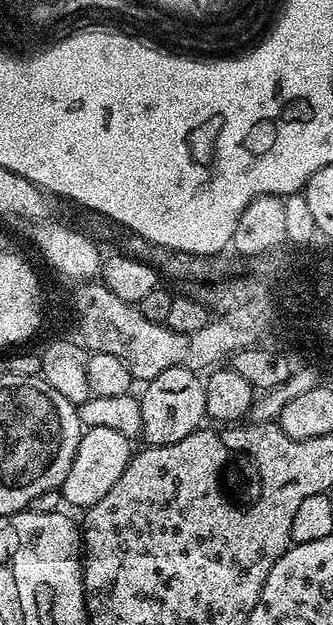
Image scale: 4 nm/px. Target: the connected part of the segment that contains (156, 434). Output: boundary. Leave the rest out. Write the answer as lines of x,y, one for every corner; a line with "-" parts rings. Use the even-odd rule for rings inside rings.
171,368
162,370
158,378
147,381
143,385
144,393
139,393
140,409
144,412
143,439
149,445
173,444
186,434
196,431
205,423
208,411
206,410
206,390
204,380
197,373
188,368

